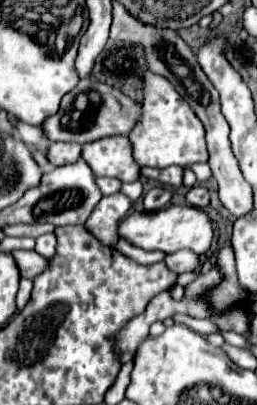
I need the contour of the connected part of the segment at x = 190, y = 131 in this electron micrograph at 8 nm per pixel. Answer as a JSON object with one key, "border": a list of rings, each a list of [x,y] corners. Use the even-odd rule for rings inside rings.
{"border":[[[142,72],[142,116],[136,126],[130,130],[128,138],[132,144],[132,156],[138,166],[152,166],[152,168],[168,168],[172,164],[186,168],[192,162],[204,162],[208,158],[206,142],[204,142],[204,126],[198,116],[182,102],[182,96],[166,82],[166,78]]]}

